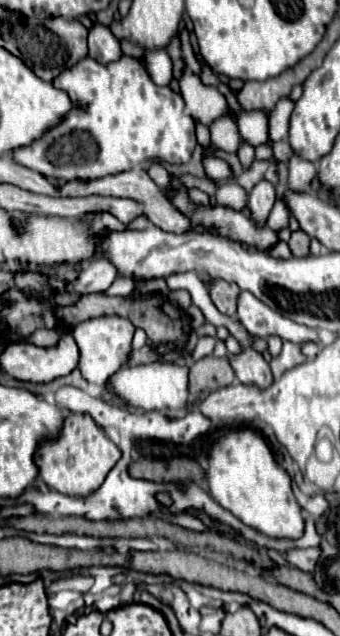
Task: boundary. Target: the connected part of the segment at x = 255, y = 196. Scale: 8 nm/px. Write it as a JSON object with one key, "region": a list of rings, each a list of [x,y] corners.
{"region":[[[261,180],[249,193],[248,208],[251,210],[251,218],[257,222],[257,226],[265,224],[265,218],[276,201],[275,188],[266,180]]]}

